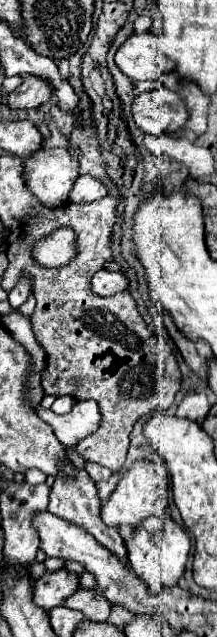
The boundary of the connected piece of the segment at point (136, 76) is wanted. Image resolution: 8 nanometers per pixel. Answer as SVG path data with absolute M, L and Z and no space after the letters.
M154 32L144 34L132 34L116 52L114 56L118 68L132 80L160 80L162 74L174 70L174 62L162 54L160 38Z

